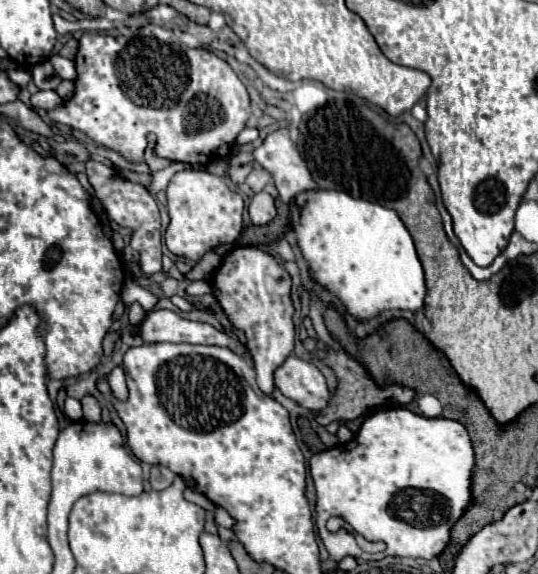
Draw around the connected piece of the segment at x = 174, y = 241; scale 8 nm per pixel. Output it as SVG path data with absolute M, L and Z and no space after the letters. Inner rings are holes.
M202 169L178 171L166 189L170 225L166 229L166 247L184 259L198 261L206 251L234 243L242 231L242 211L244 201L238 193L230 191L228 185Z

